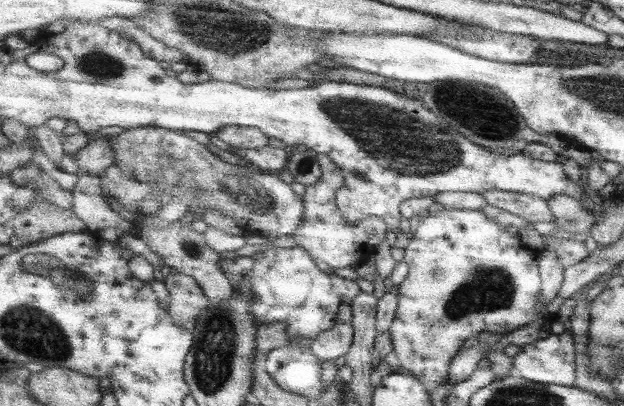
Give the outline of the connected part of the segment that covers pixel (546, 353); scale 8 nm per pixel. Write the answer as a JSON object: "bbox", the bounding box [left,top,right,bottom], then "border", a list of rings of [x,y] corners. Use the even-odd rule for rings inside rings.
{"bbox":[512,328,577,387],"border":[[[567,328],[562,334],[551,335],[545,332],[533,344],[523,346],[522,350],[514,357],[512,374],[534,383],[549,383],[549,385],[565,385],[577,387],[575,340],[572,330]]]}

